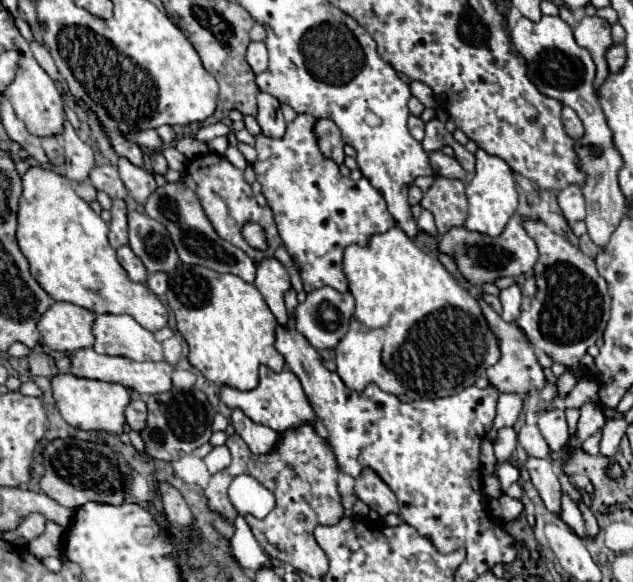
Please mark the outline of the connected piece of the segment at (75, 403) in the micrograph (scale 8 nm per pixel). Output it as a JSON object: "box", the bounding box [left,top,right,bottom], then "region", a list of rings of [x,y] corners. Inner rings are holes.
{"box":[52,374,130,436],"region":[[[58,374],[52,378],[52,392],[54,392],[56,408],[70,426],[82,430],[104,430],[118,436],[124,432],[124,424],[126,424],[124,408],[130,402],[130,394],[128,388],[124,388],[122,384],[84,380],[84,378],[76,378],[74,374]]]}

